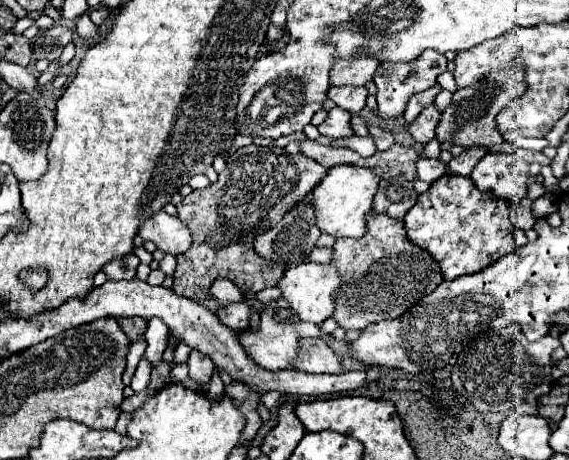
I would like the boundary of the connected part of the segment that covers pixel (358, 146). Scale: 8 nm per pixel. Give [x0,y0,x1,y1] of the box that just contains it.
[335,136,377,156]

